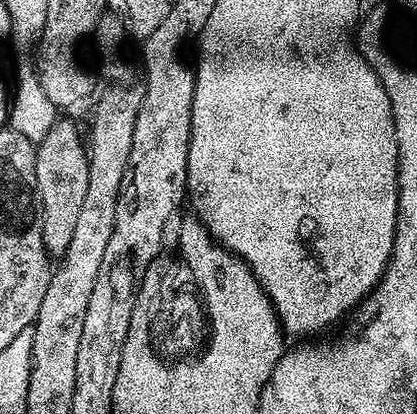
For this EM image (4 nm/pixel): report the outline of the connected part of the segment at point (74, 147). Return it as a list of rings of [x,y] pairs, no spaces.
[[[63,116],[58,117],[53,127],[43,136],[36,152],[35,197],[39,207],[45,252],[50,256],[63,256],[67,252],[67,244],[71,244],[71,235],[75,232],[83,199],[87,197],[89,152],[82,135],[81,138],[77,135],[76,124]]]

